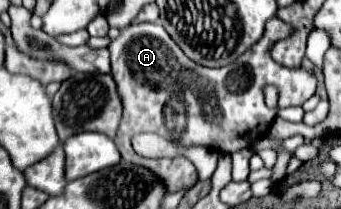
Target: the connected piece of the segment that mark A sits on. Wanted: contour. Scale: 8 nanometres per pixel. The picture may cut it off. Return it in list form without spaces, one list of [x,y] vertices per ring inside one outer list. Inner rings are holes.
[[[273,17],[259,43],[249,47],[237,61],[221,69],[207,69],[191,61],[159,23],[131,23],[121,29],[119,37],[109,43],[111,73],[119,85],[119,95],[123,97],[123,121],[119,137],[115,137],[121,157],[159,173],[167,191],[173,193],[197,183],[195,165],[183,157],[143,159],[131,147],[133,135],[151,131],[183,145],[209,145],[221,153],[235,153],[251,147],[255,139],[267,133],[278,109],[302,106],[315,93],[317,81],[313,73],[303,67],[287,69],[273,61],[271,45],[279,41],[279,37],[287,37],[287,25]],[[269,83],[279,87],[277,107],[273,109],[263,101],[263,85]]]

